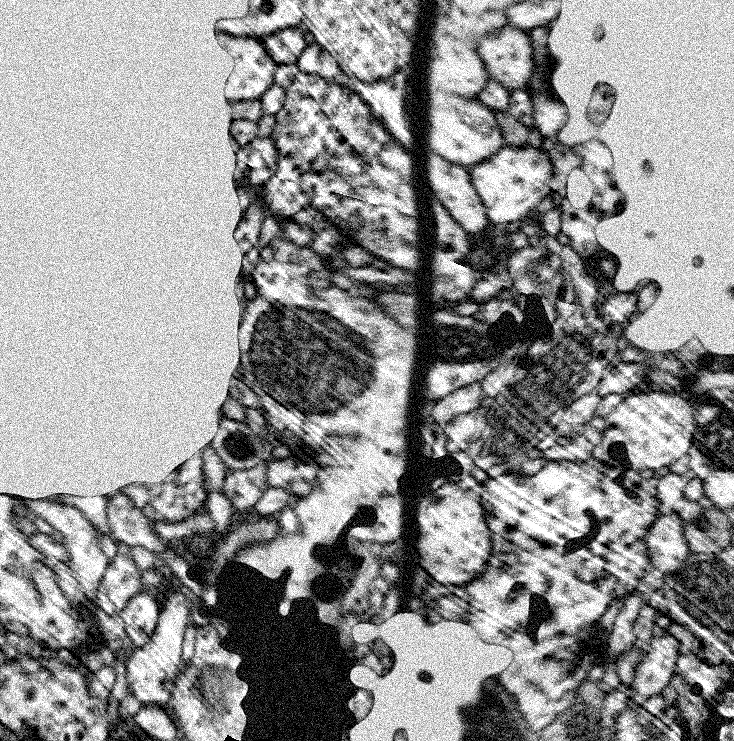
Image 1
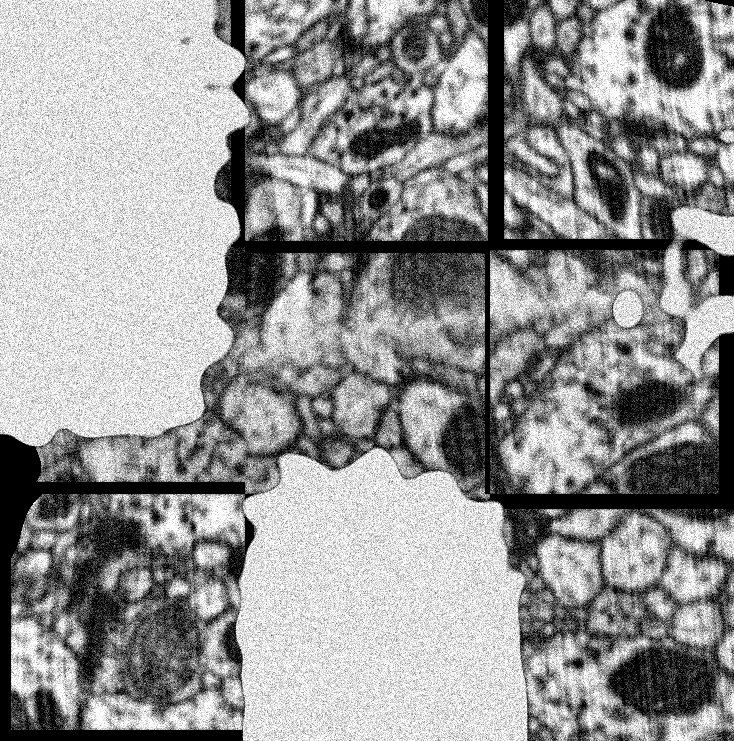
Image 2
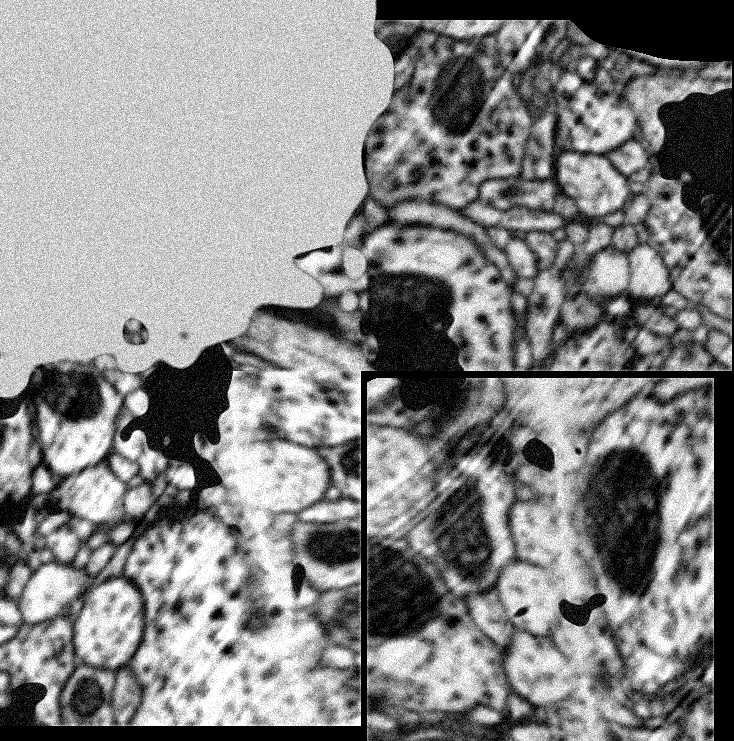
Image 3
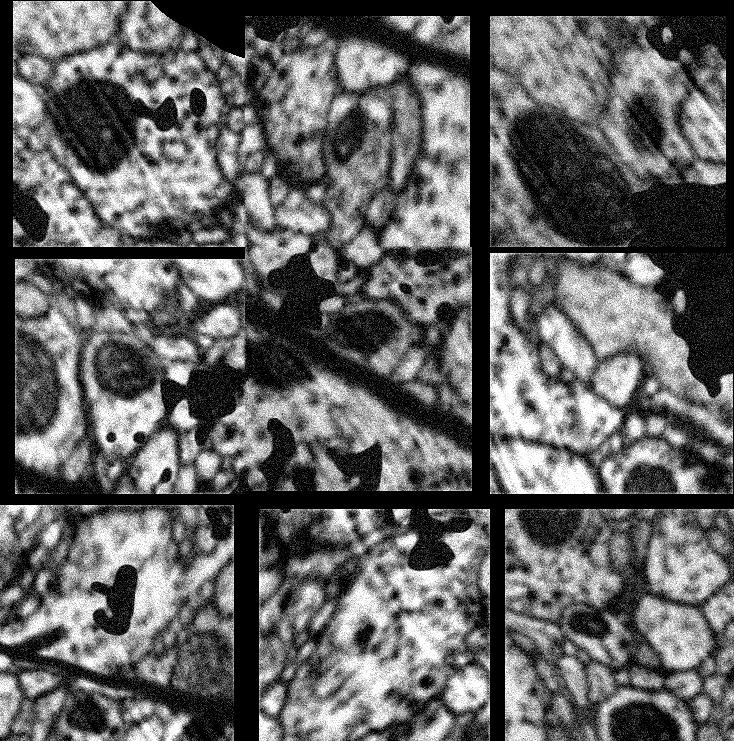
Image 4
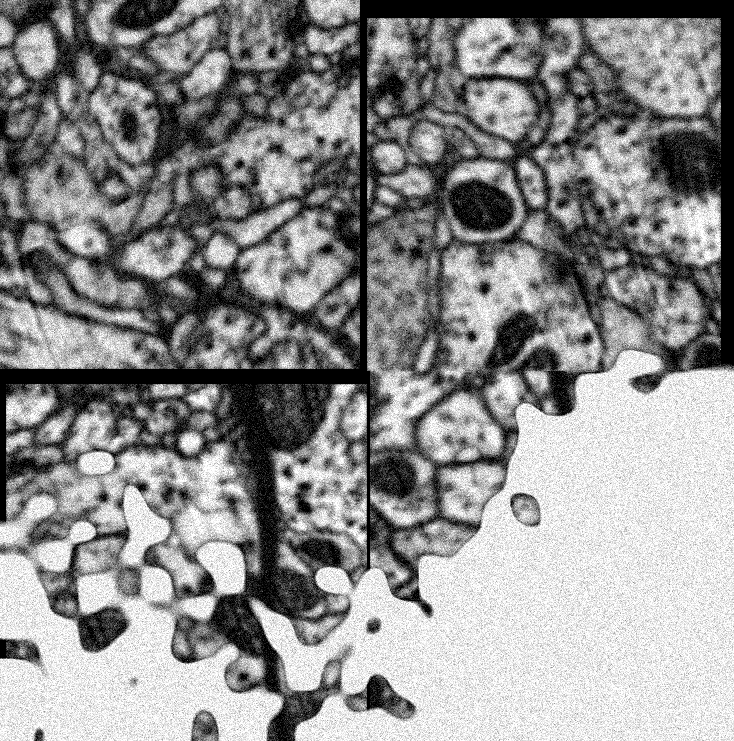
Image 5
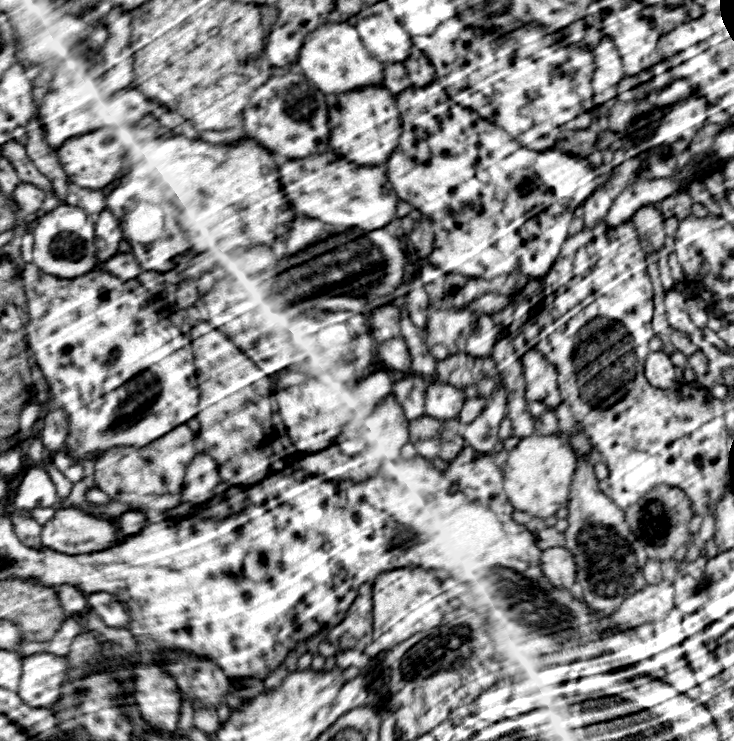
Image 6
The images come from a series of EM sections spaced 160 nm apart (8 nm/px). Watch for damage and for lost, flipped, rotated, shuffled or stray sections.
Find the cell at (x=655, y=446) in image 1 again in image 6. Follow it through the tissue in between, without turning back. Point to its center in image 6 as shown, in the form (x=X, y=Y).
(x=539, y=469)

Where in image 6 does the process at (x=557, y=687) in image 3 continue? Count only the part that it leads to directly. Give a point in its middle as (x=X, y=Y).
(x=325, y=187)

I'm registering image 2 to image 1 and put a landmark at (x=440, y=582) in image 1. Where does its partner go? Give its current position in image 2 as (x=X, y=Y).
(x=227, y=398)

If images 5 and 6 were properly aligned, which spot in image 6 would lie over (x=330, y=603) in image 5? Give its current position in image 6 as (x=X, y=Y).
(x=650, y=590)

